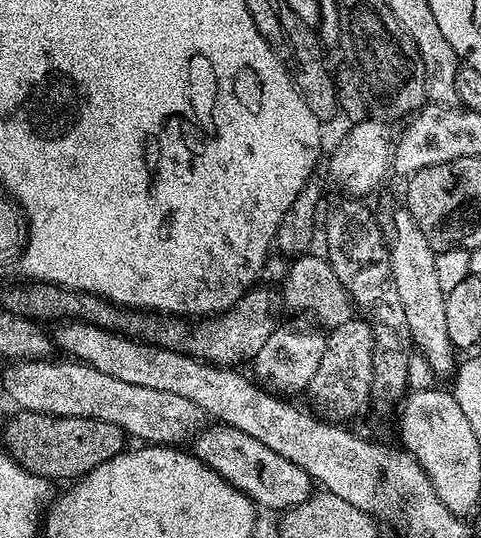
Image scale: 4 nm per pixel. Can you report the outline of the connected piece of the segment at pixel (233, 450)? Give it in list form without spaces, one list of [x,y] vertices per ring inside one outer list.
[[[210,425],[199,431],[192,443],[192,454],[204,461],[208,469],[220,473],[224,481],[240,489],[240,493],[248,496],[259,508],[285,513],[303,503],[312,493],[311,477],[300,469],[300,465],[292,465],[288,457],[280,457],[280,453],[268,449],[268,445],[256,441],[256,437],[248,437],[248,433],[235,427]]]

